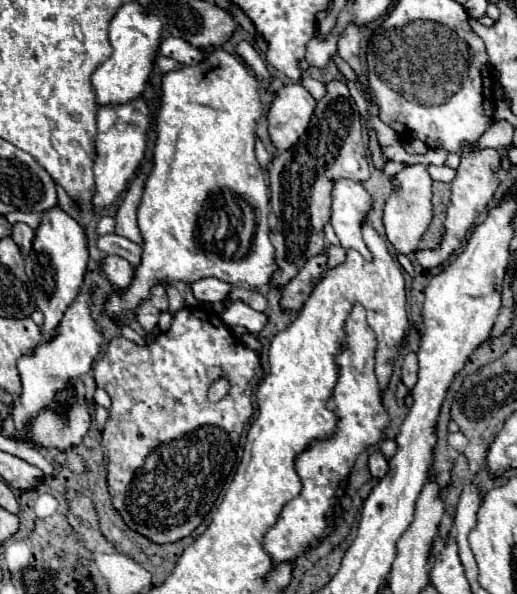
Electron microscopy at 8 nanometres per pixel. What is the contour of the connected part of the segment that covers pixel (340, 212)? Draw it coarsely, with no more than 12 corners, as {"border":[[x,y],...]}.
{"border":[[341,179],[333,189],[331,225],[343,249],[371,253],[361,227],[371,195],[361,183]]}

